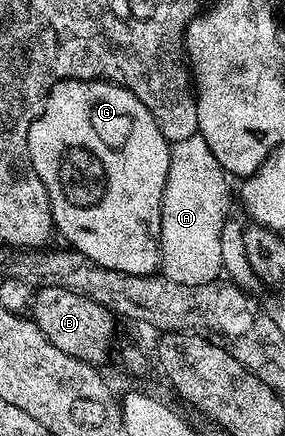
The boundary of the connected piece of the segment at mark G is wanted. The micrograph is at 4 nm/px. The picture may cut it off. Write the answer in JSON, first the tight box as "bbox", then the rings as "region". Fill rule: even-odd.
{"bbox":[26,80,170,276],"region":[[[59,80],[50,88],[46,96],[46,102],[42,105],[42,113],[30,124],[28,130],[28,146],[26,151],[32,158],[32,166],[36,166],[36,174],[40,174],[40,182],[48,190],[48,198],[54,215],[54,227],[57,235],[63,236],[65,243],[75,252],[92,258],[100,266],[108,266],[108,270],[120,270],[124,274],[136,274],[137,276],[152,276],[159,271],[162,262],[160,250],[160,226],[162,225],[162,199],[164,198],[164,186],[168,178],[168,162],[170,161],[170,141],[164,138],[156,118],[126,88],[118,84],[110,84],[107,80]]]}

